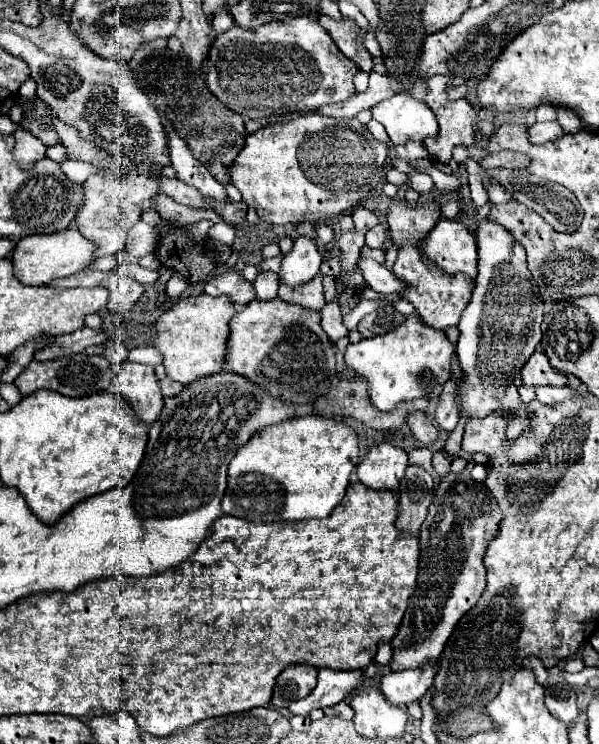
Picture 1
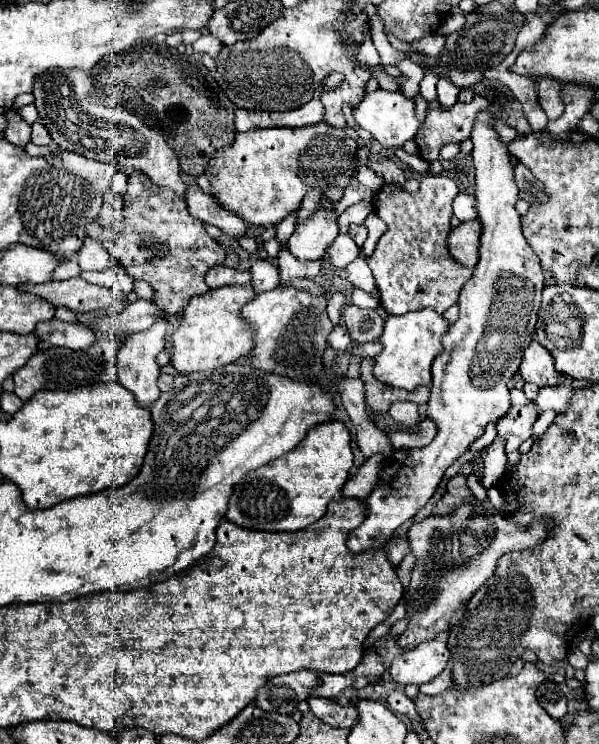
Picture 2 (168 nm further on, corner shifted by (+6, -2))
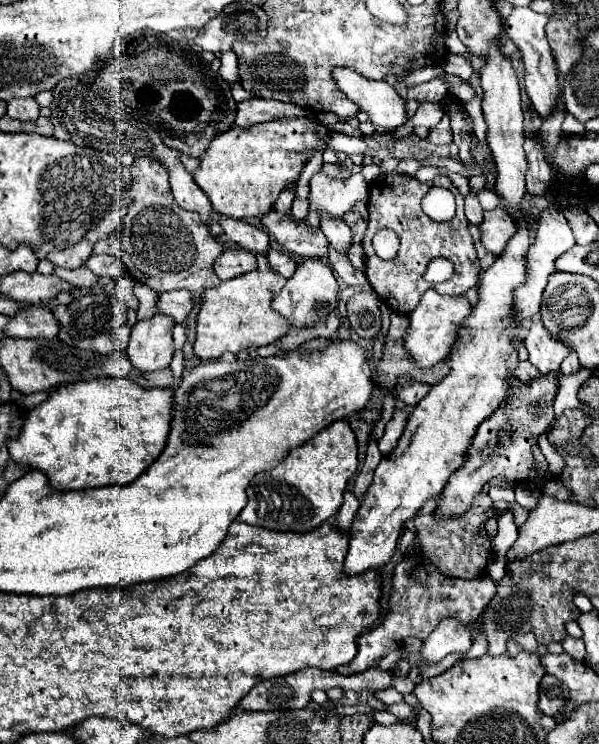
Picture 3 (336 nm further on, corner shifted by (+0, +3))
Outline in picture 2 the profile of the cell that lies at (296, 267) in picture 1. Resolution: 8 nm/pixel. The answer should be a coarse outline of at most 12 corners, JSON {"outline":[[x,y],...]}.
{"outline":[[320,208],[296,224],[288,250],[298,260],[320,260],[338,236],[338,216]]}

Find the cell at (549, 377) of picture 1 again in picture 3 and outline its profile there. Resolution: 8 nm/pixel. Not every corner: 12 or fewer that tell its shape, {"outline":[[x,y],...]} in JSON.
{"outline":[[532,319],[524,347],[528,361],[548,375],[568,357],[566,345]]}

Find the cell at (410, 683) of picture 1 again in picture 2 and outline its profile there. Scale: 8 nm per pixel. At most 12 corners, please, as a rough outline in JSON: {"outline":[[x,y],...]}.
{"outline":[[434,638],[392,660],[400,684],[424,684],[450,662],[446,640]]}

